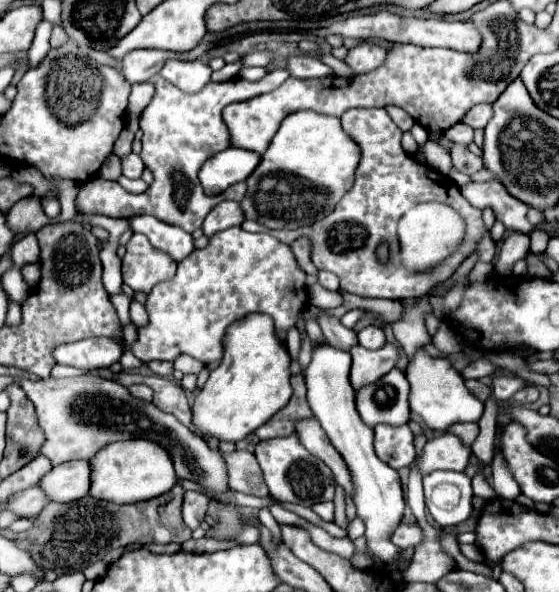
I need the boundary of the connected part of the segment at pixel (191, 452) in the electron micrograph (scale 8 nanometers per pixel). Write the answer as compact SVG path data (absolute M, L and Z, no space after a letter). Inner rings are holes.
M72 377L72 379L42 379L42 381L20 381L28 399L36 407L38 425L44 431L44 443L40 453L46 455L52 465L60 465L72 459L90 459L104 443L124 441L124 439L148 439L158 443L174 461L178 477L190 477L202 489L208 491L210 501L218 505L218 521L212 525L206 535L232 541L244 529L242 513L230 501L222 501L210 493L226 495L230 493L228 485L228 467L218 449L210 449L208 443L182 425L172 413L160 411L154 403L146 403L130 395L130 391L116 381L102 377ZM78 399L80 399L80 417L78 417Z

